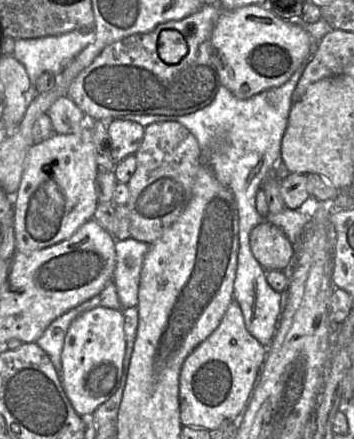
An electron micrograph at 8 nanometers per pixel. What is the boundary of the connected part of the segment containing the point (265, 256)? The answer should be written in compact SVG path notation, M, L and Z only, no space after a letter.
M264 222L256 225L249 235L251 251L266 270L285 270L296 254L285 233L277 226Z

